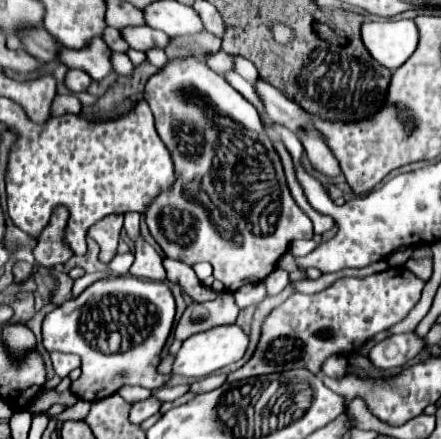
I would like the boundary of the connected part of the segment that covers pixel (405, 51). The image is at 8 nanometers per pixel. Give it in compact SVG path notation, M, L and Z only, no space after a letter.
M411 19L365 21L361 39L369 55L389 71L399 69L415 51L419 33Z

